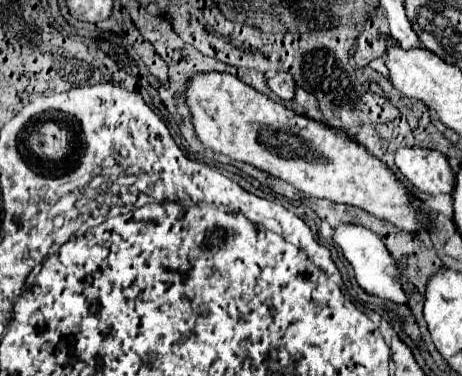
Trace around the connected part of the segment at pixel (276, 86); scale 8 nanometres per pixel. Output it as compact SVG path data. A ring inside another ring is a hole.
M278 72L274 74L272 78L268 78L268 84L270 84L270 90L282 98L282 100L294 100L294 94L296 94L296 82L292 78L292 74L288 72Z

